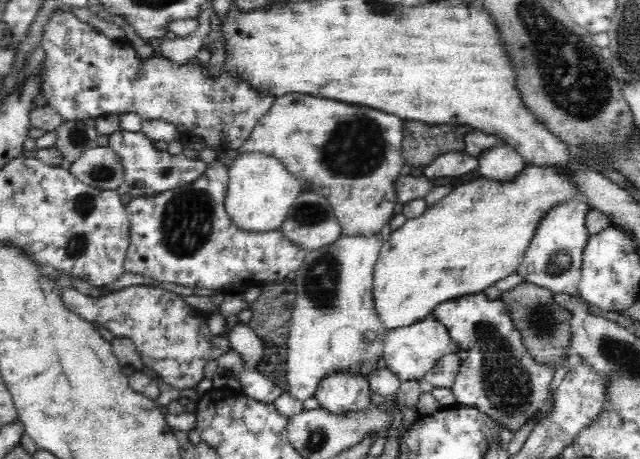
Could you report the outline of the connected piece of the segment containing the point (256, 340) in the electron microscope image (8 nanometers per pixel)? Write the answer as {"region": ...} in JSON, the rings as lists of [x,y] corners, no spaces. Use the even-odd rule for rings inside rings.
{"region":[[[237,323],[228,334],[229,346],[244,360],[246,369],[256,371],[264,354],[261,339],[249,328],[248,323]]]}

